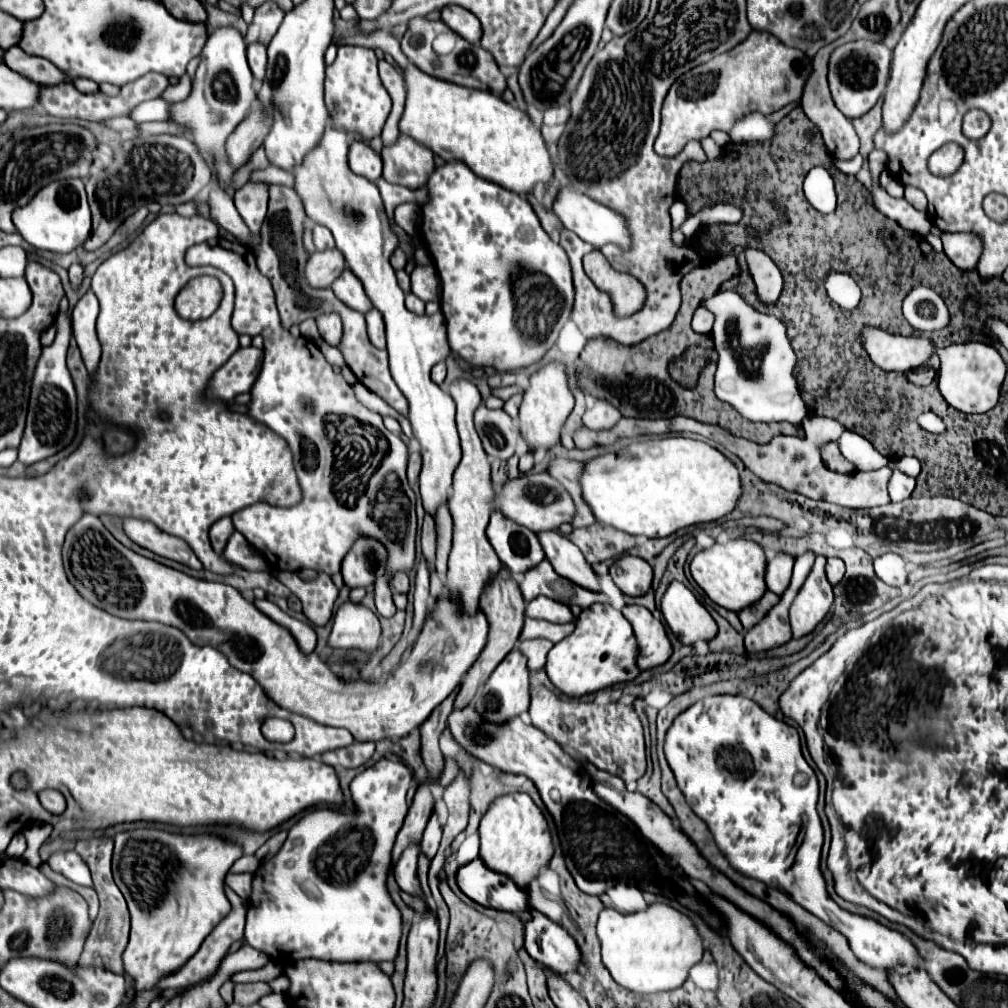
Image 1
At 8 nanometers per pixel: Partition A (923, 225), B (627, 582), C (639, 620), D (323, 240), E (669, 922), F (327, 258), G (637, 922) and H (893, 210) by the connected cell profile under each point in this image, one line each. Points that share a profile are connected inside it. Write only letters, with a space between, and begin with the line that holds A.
A H
B
C
D
E G
F

